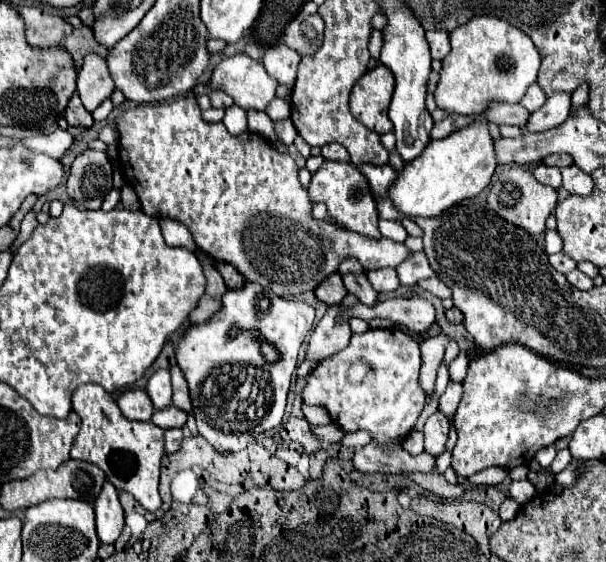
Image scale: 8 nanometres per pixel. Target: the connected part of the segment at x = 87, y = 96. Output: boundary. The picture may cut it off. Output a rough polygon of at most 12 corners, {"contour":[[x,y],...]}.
{"contour":[[87,55],[77,93],[87,111],[111,97],[107,61]]}

